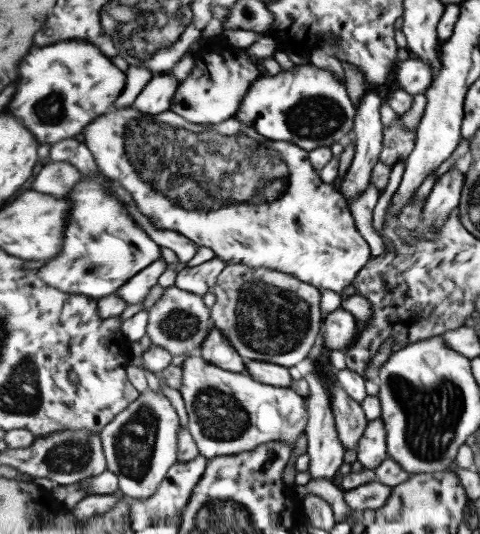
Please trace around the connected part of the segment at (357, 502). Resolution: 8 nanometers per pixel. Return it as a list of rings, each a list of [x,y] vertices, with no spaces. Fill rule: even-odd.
[[[379,481],[371,482],[353,490],[344,491],[344,497],[352,512],[355,512],[356,517],[359,517],[363,510],[367,510],[367,508],[374,511],[383,508],[391,498],[393,489],[394,487]]]

